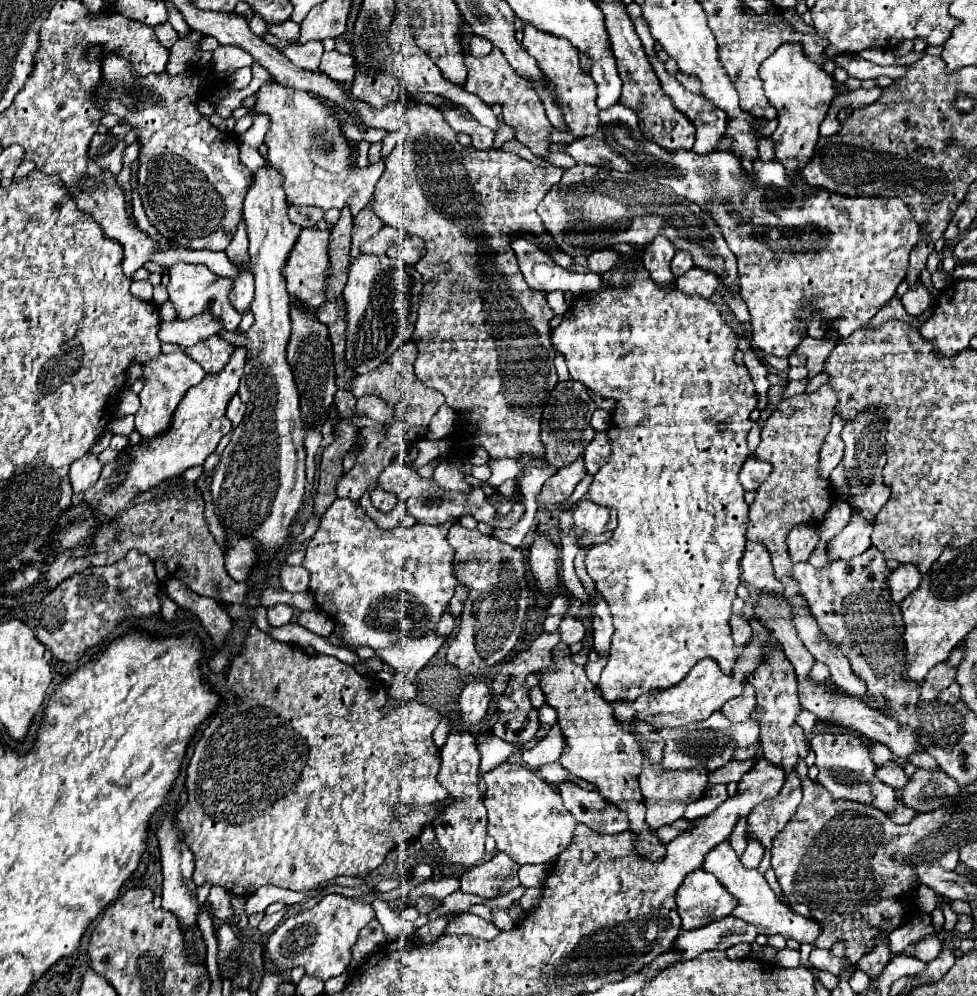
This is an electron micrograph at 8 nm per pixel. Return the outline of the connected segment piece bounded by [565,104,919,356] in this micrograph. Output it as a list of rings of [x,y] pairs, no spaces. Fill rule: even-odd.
[[[615,104],[611,108],[605,108],[601,110],[599,114],[601,118],[601,126],[595,134],[591,136],[585,136],[581,140],[573,140],[567,148],[565,148],[565,154],[569,154],[571,158],[575,158],[577,162],[585,162],[585,164],[595,164],[595,166],[607,166],[607,168],[613,168],[617,172],[633,172],[633,174],[639,174],[643,176],[647,182],[655,182],[655,184],[661,184],[661,186],[667,186],[671,188],[675,194],[683,196],[683,198],[689,198],[691,202],[699,204],[703,210],[707,210],[711,214],[711,218],[719,224],[721,228],[721,234],[725,236],[731,252],[735,254],[737,258],[737,268],[739,268],[739,274],[741,274],[741,296],[743,300],[747,302],[747,308],[749,308],[749,314],[751,314],[751,338],[753,338],[753,344],[755,348],[763,350],[765,354],[773,354],[773,356],[789,356],[795,346],[807,336],[807,322],[811,318],[813,312],[821,312],[821,318],[823,322],[831,324],[831,322],[837,322],[837,324],[831,324],[831,328],[839,330],[839,334],[843,338],[851,336],[861,324],[865,324],[867,320],[871,320],[879,308],[883,304],[887,304],[887,300],[891,300],[891,296],[895,294],[897,286],[903,282],[905,274],[907,274],[907,266],[909,266],[909,252],[913,250],[913,246],[917,244],[917,238],[919,238],[919,224],[915,224],[913,216],[911,216],[911,210],[899,200],[899,198],[891,198],[891,200],[879,200],[879,198],[863,198],[863,196],[857,196],[857,198],[847,198],[847,196],[835,196],[835,194],[829,194],[825,190],[819,190],[815,196],[809,192],[809,186],[801,180],[801,178],[795,178],[795,182],[787,182],[787,172],[783,168],[783,164],[779,164],[777,160],[771,160],[771,162],[761,162],[757,160],[755,162],[755,182],[749,184],[747,182],[747,174],[743,172],[741,164],[739,164],[739,158],[733,156],[731,152],[713,152],[711,156],[699,156],[695,152],[667,152],[663,148],[659,148],[657,144],[651,144],[647,140],[643,140],[643,134],[639,132],[639,124],[637,124],[637,116],[635,112],[631,112],[629,108],[621,106],[621,104]],[[745,188],[751,188],[747,194],[743,192]]]

